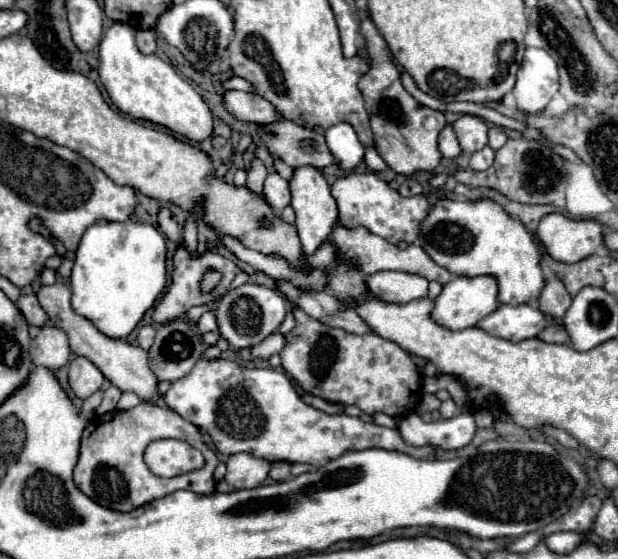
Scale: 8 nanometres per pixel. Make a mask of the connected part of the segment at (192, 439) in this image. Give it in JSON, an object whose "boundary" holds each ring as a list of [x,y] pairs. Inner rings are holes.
{"boundary":[[[140,403],[128,411],[112,411],[112,413],[96,415],[90,419],[90,423],[82,435],[80,459],[74,469],[74,481],[76,481],[76,487],[80,487],[80,491],[84,495],[88,495],[92,501],[96,501],[98,505],[112,509],[112,511],[130,513],[154,499],[166,497],[180,489],[186,489],[186,491],[192,491],[198,495],[214,493],[216,491],[216,481],[214,481],[216,465],[218,465],[218,457],[202,441],[202,435],[196,425],[182,419],[172,409]],[[158,439],[178,439],[178,441],[190,443],[192,447],[202,451],[206,465],[198,471],[184,473],[184,475],[172,477],[172,479],[156,477],[146,467],[142,457],[144,457],[144,449],[148,447],[148,443],[158,441]]]}

